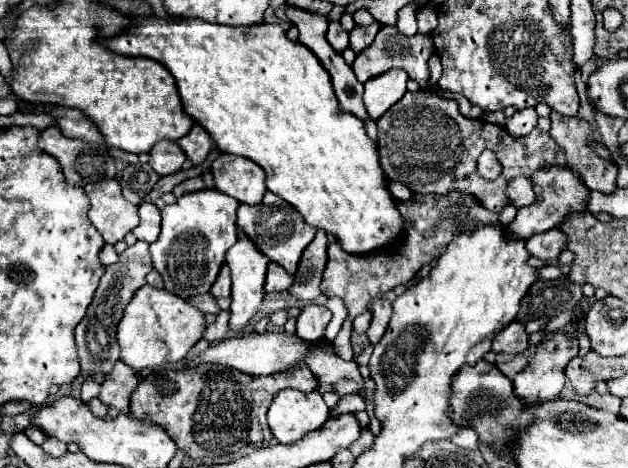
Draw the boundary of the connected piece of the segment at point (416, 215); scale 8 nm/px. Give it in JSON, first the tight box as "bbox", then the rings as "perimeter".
{"bbox":[321,190,499,361],"perimeter":[[[455,190],[453,194],[425,194],[425,196],[413,194],[413,198],[409,202],[395,200],[395,206],[403,216],[405,226],[403,226],[403,238],[389,250],[385,248],[385,250],[379,250],[373,254],[363,254],[363,256],[349,254],[341,248],[341,244],[337,240],[331,240],[329,248],[327,248],[329,260],[327,260],[327,266],[323,272],[321,292],[327,298],[337,296],[345,302],[347,318],[334,340],[336,354],[345,361],[351,361],[354,358],[350,344],[353,320],[359,314],[363,314],[377,296],[381,296],[383,292],[387,292],[399,284],[407,284],[421,266],[425,266],[433,260],[439,260],[439,256],[445,252],[445,248],[449,246],[449,242],[453,240],[455,234],[471,232],[479,224],[483,224],[483,226],[499,224],[499,218],[495,216],[495,212],[487,210],[485,206],[481,206],[481,202],[477,202],[475,198],[469,198],[469,194],[461,194],[459,190]]]}

